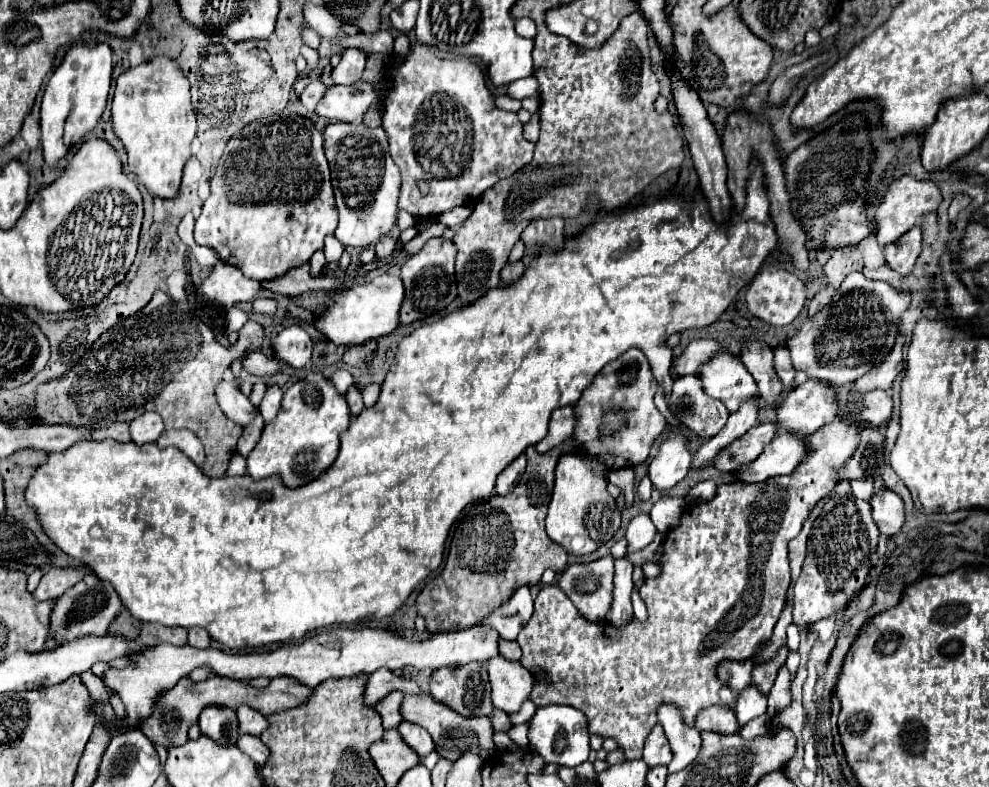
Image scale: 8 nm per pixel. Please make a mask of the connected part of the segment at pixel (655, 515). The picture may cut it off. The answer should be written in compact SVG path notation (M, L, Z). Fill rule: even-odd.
M661 497L651 509L649 515L657 530L666 535L679 523L679 517L685 509L685 499Z

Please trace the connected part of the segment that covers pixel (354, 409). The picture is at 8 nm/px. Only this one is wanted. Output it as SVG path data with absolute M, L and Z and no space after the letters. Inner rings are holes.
M351 387L349 393L347 393L347 403L349 403L349 409L351 409L351 415L359 415L363 411L363 399L361 399L361 391L357 387Z

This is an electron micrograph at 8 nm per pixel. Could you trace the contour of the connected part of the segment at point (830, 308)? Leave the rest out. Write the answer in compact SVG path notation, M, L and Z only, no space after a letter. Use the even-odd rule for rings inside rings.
M861 273L845 277L839 289L835 289L831 303L825 305L813 317L805 317L797 331L787 339L791 351L791 363L797 371L805 371L807 377L833 381L835 385L851 385L863 377L875 361L881 361L895 343L901 315L909 307L909 295L897 293L883 281L871 281Z

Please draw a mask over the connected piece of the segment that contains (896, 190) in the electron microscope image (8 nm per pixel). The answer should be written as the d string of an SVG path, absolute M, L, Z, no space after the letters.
M903 175L901 179L893 181L887 187L881 203L875 209L873 221L875 221L877 243L881 247L885 247L885 245L897 241L903 233L907 233L907 229L911 229L919 223L919 217L923 217L927 213L933 213L939 207L939 203L941 203L941 193L939 193L937 183L933 183L933 181L917 181L911 175Z

